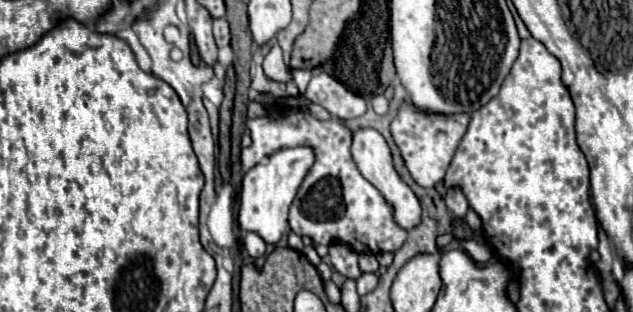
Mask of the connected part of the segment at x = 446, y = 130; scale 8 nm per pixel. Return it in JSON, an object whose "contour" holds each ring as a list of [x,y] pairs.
{"contour":[[[409,102],[401,106],[401,112],[391,122],[391,134],[403,154],[409,174],[419,186],[433,188],[443,180],[453,160],[453,154],[457,150],[457,144],[465,136],[467,126],[469,126],[469,114],[455,114],[453,118],[449,118],[449,116],[437,116],[437,114],[421,114]]]}

